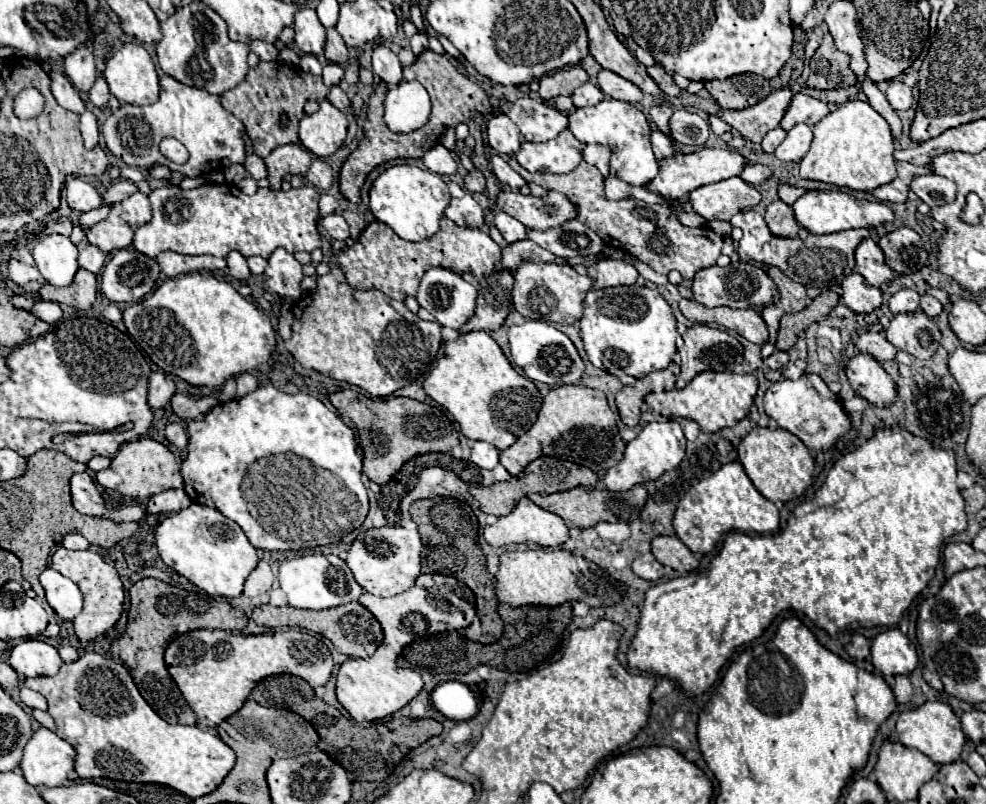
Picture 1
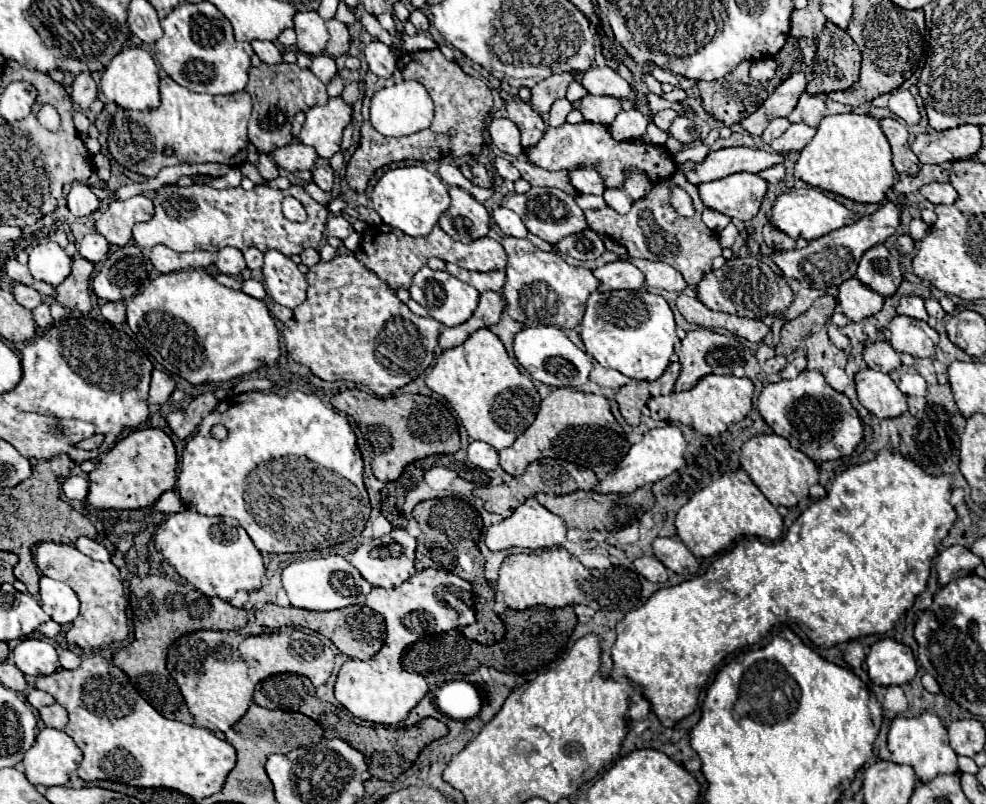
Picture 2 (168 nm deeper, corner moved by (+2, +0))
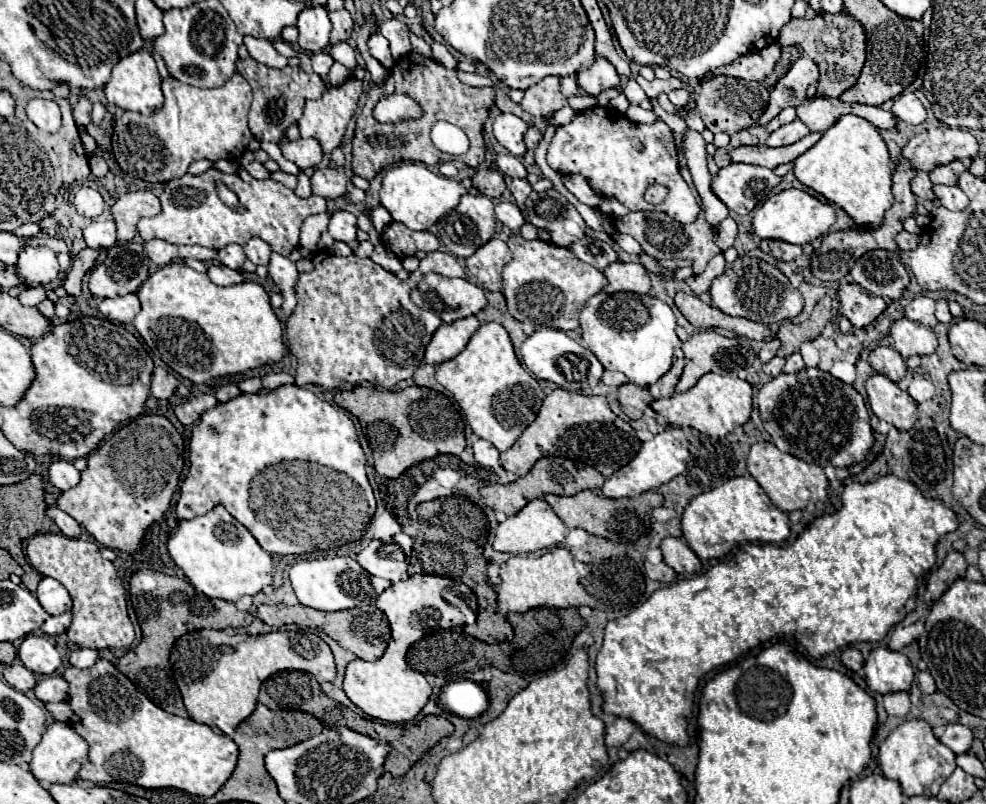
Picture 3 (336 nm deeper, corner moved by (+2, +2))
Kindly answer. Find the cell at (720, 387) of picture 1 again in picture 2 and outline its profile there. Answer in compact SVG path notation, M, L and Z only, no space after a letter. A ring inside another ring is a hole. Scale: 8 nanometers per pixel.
M708 374L692 390L672 392L668 396L652 397L647 406L650 411L658 414L660 420L688 424L694 430L698 430L700 434L718 436L730 424L740 422L742 418L746 418L750 414L750 410L752 410L752 394L754 394L754 384L748 378Z

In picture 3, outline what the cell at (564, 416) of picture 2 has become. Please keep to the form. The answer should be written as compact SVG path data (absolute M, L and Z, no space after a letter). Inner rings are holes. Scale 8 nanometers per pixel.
M554 390L550 396L544 398L544 404L536 416L536 420L524 430L524 436L520 436L520 440L516 440L516 444L508 450L500 454L502 466L510 472L514 472L516 476L524 476L530 472L530 468L544 456L562 456L568 458L572 462L582 462L588 464L592 468L596 468L604 478L610 478L616 470L620 470L622 466L626 466L640 450L640 440L634 432L634 428L630 424L626 424L622 418L618 418L610 408L604 396L582 396L576 392L568 392L568 390Z

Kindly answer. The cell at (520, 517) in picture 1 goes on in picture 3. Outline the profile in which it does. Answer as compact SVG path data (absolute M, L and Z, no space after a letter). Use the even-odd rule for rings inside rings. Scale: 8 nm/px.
M542 498L528 502L518 514L510 516L508 520L504 520L498 530L496 530L496 538L494 538L494 550L498 552L508 552L508 554L526 554L526 552L536 552L548 546L556 546L562 544L566 534L570 532L570 528L554 514L554 510L550 508L550 504Z

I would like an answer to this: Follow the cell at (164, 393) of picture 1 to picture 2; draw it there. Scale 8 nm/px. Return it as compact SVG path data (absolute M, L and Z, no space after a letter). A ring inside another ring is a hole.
M154 370L152 372L152 382L150 382L147 403L164 404L170 398L170 394L174 392L174 388L176 388L176 382L166 372Z

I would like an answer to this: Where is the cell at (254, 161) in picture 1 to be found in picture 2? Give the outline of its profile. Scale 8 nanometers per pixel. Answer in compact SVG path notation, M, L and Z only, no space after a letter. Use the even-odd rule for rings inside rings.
M260 154L256 168L258 168L258 172L260 172L260 176L262 176L264 180L274 180L274 178L278 178L278 168L276 168L276 164L272 162L272 158L270 158L268 154Z

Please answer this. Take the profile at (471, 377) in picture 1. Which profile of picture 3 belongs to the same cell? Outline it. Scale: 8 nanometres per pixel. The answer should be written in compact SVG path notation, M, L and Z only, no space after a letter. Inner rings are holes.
M498 322L480 324L468 346L456 358L436 368L436 380L454 394L474 434L492 442L500 452L508 450L524 428L534 422L544 400L538 380L522 368L508 332Z

